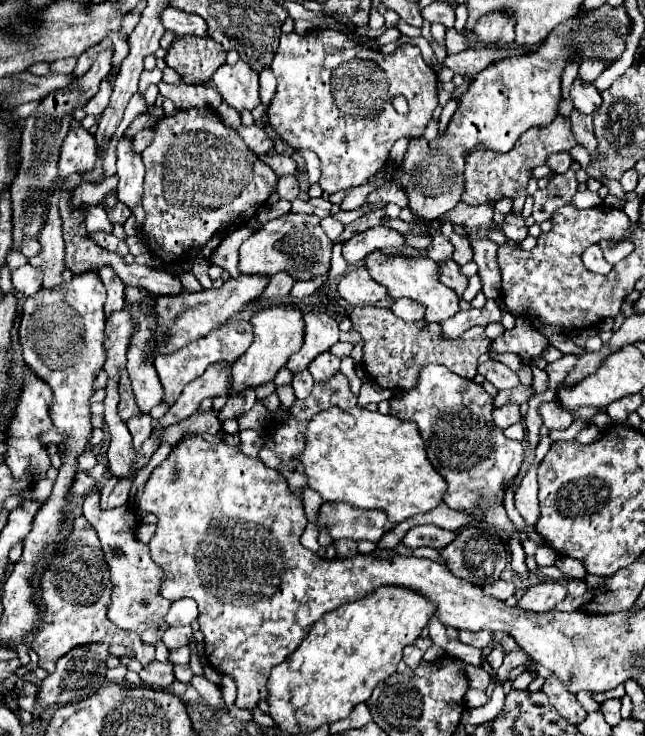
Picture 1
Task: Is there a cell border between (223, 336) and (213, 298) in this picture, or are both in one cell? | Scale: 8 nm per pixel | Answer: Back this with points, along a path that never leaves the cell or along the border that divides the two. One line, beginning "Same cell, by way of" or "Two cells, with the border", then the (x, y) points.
Two cells, with the border (156, 351), (163, 354), (177, 351), (196, 341), (196, 339), (206, 337), (209, 332), (217, 329), (217, 326), (223, 325), (227, 320), (238, 316)

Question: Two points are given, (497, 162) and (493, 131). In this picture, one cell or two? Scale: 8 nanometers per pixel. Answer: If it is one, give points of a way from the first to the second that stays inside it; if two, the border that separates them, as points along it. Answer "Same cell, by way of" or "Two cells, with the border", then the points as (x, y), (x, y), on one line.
Two cells, with the border (461, 200), (465, 191), (465, 160), (470, 153), (478, 149), (508, 153), (522, 133), (525, 133), (532, 127), (545, 127), (548, 125)

